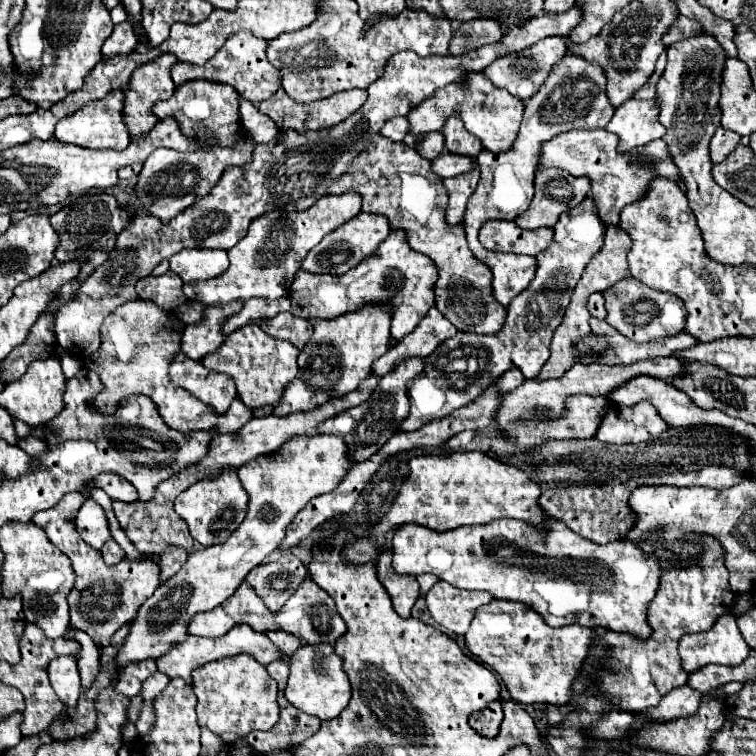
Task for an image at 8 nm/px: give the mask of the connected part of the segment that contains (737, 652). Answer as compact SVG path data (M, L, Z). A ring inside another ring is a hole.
M733 613L721 615L721 619L717 619L717 623L713 623L713 627L705 633L681 637L679 643L681 665L687 673L709 663L741 665L747 655L749 647L745 647L745 639L741 639Z

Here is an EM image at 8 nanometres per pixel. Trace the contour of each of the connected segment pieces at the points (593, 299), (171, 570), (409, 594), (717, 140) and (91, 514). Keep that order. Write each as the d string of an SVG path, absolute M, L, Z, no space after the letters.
M593 293L593 295L589 295L589 303L587 303L587 307L589 307L589 311L591 311L591 315L595 315L595 317L599 317L599 319L605 319L605 299L603 299L603 295L601 293Z
M169 547L167 551L163 551L163 559L159 563L159 567L161 567L161 583L167 581L171 575L175 575L183 567L187 555L189 553L185 549L181 549L181 547Z
M395 573L389 577L393 579L389 583L389 597L393 601L393 607L401 617L409 617L411 607L419 597L419 583L415 577L397 577Z
M717 127L713 139L711 139L711 161L721 163L737 145L739 145L741 135L733 131L725 131L723 127Z
M87 499L81 509L79 509L79 515L75 519L75 525L77 525L77 531L81 535L81 539L95 547L95 549L101 549L103 543L107 539L111 539L109 535L109 521L105 517L105 511L91 499Z

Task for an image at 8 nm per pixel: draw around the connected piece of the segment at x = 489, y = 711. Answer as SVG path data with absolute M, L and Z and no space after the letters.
M493 701L489 703L485 709L481 711L475 711L471 717L469 717L469 725L483 737L497 737L499 733L499 725L503 721L503 711L501 711L501 703L499 701Z

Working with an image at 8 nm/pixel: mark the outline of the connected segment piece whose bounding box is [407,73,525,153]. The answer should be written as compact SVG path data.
M483 73L465 75L465 83L451 83L443 87L441 91L435 91L435 95L423 99L413 111L409 111L409 133L415 137L415 143L419 143L429 131L441 131L447 117L457 111L461 113L461 119L465 127L471 127L471 133L481 139L483 147L493 153L507 151L519 133L519 123L523 115L525 103L505 89L497 89L491 85L491 81Z

